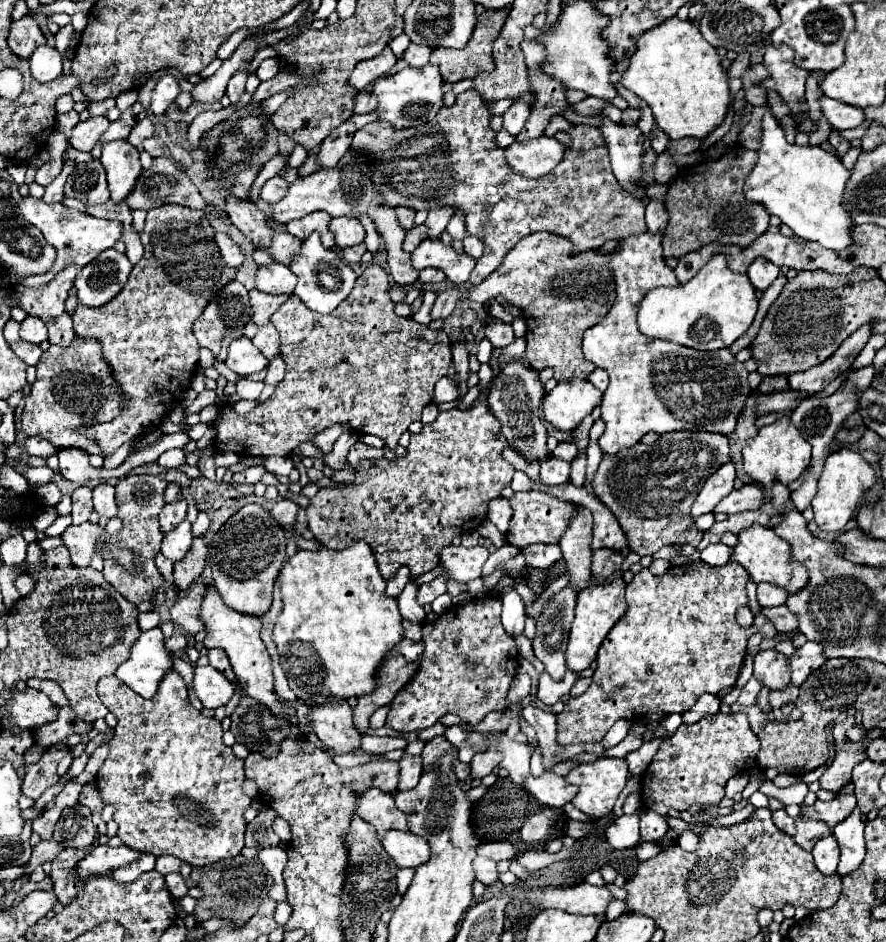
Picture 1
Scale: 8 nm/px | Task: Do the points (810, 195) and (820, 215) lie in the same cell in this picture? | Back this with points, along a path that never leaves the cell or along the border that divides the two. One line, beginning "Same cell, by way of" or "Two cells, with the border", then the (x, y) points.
Same cell, by way of (809, 206)

